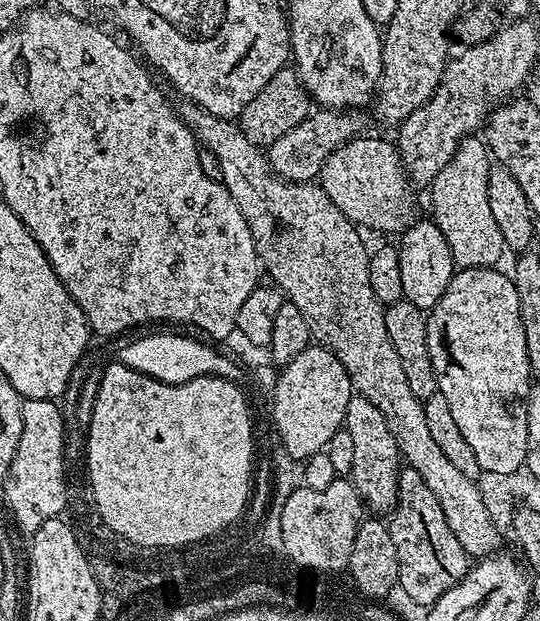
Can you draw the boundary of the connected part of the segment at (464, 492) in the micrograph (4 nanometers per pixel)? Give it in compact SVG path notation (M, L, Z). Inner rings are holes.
M183 103L180 115L184 123L192 129L199 145L219 159L223 171L222 183L226 185L228 194L232 194L232 202L240 206L240 214L244 214L244 222L248 222L248 230L252 230L252 242L256 246L256 254L264 265L264 272L271 276L273 283L287 301L295 304L310 327L310 335L321 347L327 348L344 366L350 379L351 389L357 395L368 398L380 414L384 414L384 422L388 422L388 430L392 430L392 438L398 443L401 459L409 468L416 470L420 478L424 478L424 486L436 494L436 502L440 502L440 510L444 510L444 518L448 518L448 530L456 534L456 542L466 551L467 557L485 558L499 551L498 534L500 528L494 524L484 502L481 500L479 485L469 480L456 466L452 466L447 456L436 446L428 422L424 418L423 401L412 394L408 386L408 378L404 375L404 366L396 354L396 346L392 346L392 338L388 338L388 326L384 326L385 307L372 291L372 282L368 278L368 262L370 252L362 241L363 233L358 225L350 219L328 198L321 186L314 182L298 184L294 180L284 180L275 174L270 167L265 151L259 145L248 142L248 138L233 119L208 114L199 104Z

